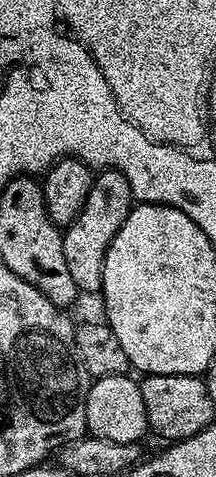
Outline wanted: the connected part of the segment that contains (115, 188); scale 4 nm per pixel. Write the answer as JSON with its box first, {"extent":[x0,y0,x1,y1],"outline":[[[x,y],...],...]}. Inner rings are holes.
{"extent":[61,170,134,295],"outline":[[[102,170],[94,177],[91,192],[87,192],[87,204],[83,204],[83,212],[79,212],[71,225],[64,227],[61,236],[63,256],[67,260],[71,280],[75,280],[82,295],[96,295],[100,291],[107,248],[111,248],[111,240],[115,240],[119,228],[123,228],[123,220],[127,220],[134,205],[131,184],[125,174],[118,170]]]}

